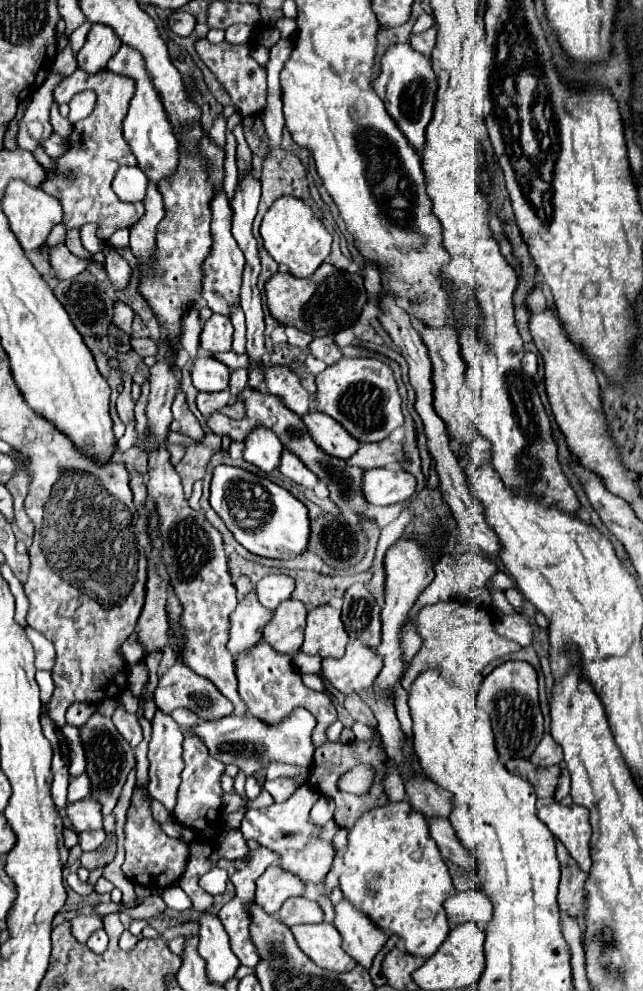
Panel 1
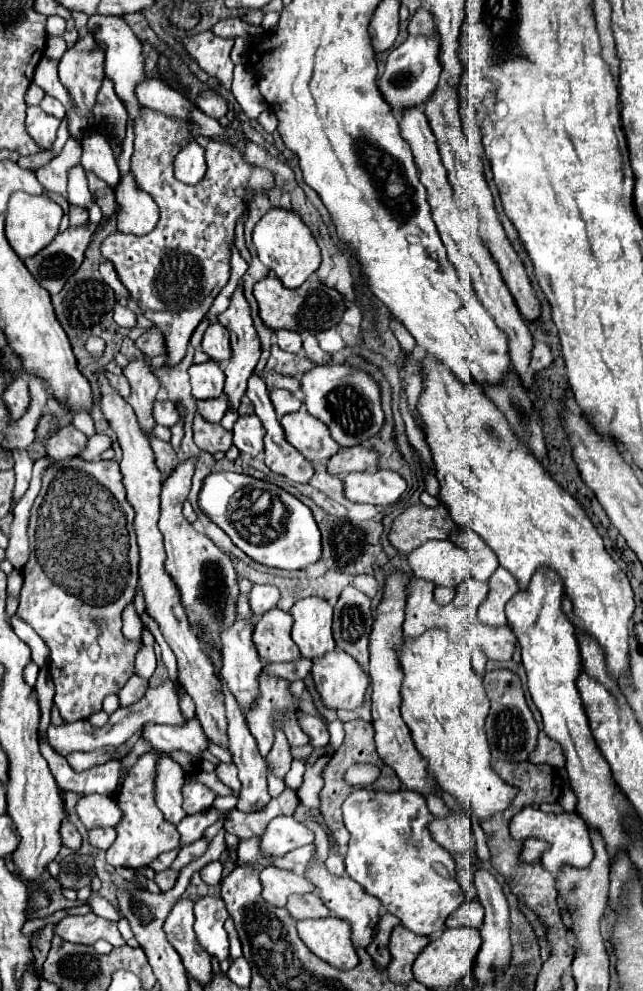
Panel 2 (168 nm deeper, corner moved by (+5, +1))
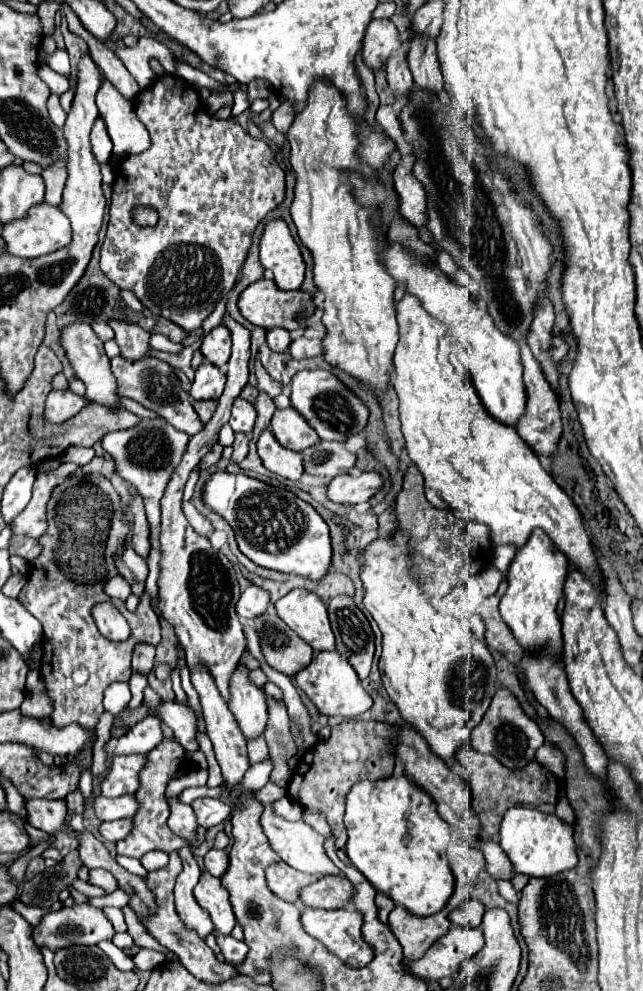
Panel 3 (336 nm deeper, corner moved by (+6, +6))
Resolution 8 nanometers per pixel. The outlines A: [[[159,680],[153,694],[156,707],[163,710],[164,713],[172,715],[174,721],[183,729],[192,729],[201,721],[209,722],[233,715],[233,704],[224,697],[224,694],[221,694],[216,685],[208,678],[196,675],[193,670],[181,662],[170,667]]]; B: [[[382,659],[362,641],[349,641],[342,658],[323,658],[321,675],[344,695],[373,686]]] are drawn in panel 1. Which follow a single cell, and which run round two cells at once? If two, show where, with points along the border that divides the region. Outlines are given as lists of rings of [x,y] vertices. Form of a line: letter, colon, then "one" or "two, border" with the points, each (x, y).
A: two, border (171, 714), (175, 708), (186, 707), (200, 721)
B: one

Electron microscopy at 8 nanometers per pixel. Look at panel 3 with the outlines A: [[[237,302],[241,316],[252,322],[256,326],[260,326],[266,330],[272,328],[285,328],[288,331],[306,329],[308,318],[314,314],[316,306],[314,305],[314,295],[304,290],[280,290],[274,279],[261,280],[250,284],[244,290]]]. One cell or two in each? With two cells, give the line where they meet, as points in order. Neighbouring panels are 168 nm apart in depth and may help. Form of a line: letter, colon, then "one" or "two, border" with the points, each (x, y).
A: one

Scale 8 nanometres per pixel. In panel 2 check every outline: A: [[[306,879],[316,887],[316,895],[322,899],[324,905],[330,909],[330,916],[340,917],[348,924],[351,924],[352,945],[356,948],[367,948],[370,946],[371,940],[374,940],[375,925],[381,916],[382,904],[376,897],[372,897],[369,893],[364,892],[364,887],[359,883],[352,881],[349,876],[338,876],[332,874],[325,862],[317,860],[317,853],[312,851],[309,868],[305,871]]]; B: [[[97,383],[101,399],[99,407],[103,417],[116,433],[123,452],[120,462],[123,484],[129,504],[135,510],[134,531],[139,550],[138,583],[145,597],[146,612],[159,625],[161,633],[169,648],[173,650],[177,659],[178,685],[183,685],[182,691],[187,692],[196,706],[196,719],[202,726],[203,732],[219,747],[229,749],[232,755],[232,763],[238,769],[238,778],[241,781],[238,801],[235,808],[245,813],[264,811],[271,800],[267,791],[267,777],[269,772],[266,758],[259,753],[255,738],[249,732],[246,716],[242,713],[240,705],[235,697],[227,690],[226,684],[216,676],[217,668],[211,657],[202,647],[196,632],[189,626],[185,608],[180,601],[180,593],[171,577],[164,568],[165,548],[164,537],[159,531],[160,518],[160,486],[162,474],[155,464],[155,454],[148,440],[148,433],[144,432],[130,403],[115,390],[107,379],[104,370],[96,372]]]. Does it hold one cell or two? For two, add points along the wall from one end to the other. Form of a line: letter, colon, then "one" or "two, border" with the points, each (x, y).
A: one
B: two, border (223, 683), (221, 688), (227, 719), (228, 748)

